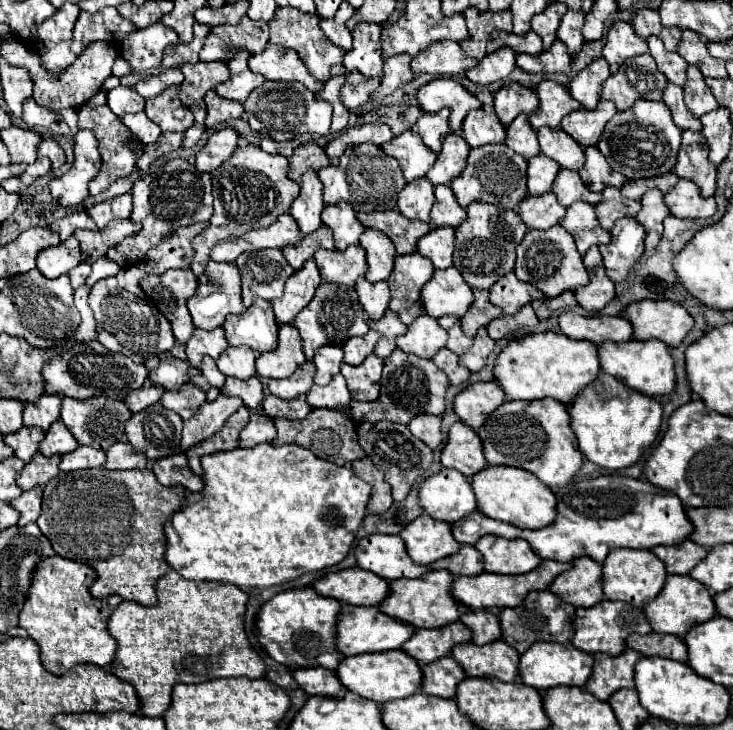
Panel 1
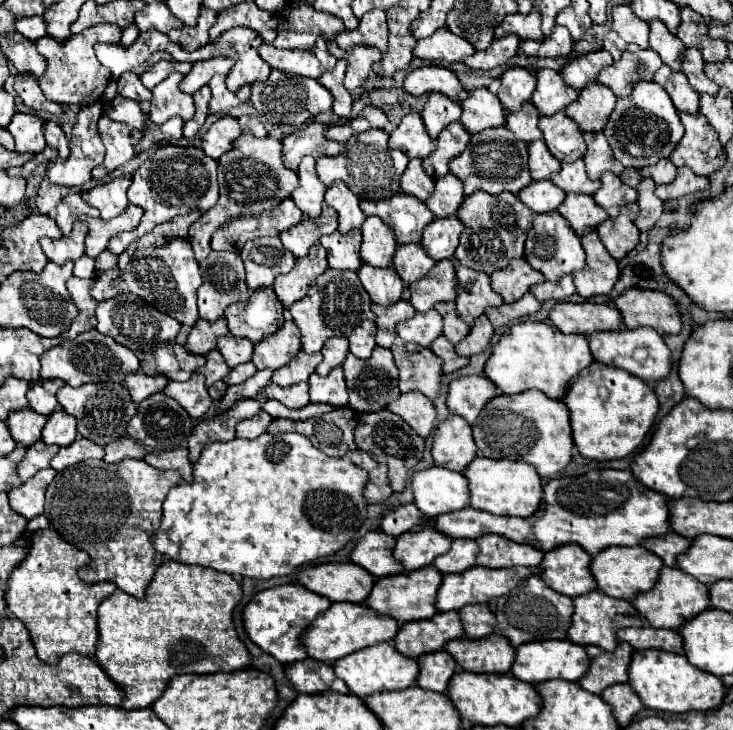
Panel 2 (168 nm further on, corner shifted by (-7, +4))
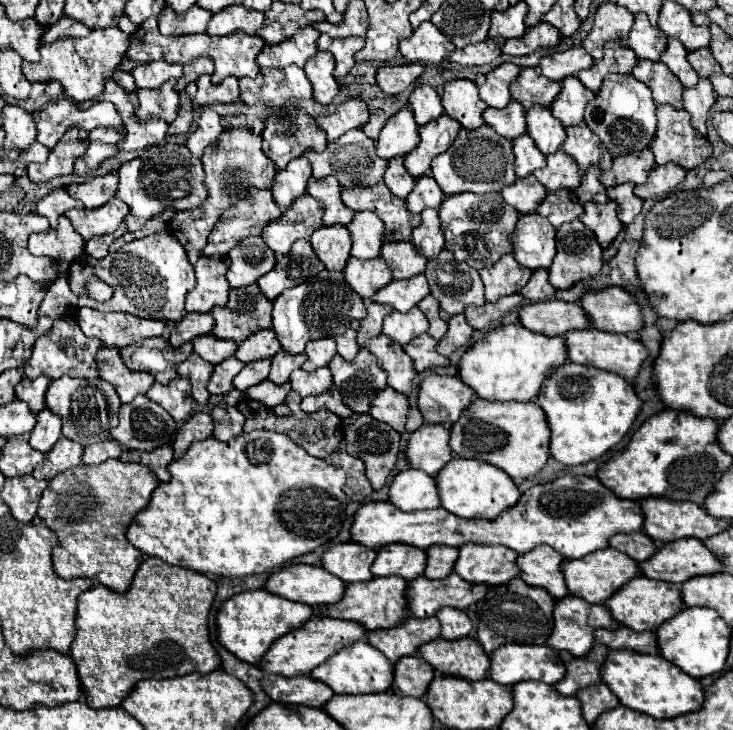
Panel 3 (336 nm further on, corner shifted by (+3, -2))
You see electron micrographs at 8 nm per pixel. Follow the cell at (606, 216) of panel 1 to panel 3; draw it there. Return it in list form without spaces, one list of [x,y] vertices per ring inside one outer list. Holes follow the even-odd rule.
[[[590,167],[588,173],[582,177],[582,185],[578,191],[574,191],[574,197],[578,201],[578,205],[586,205],[586,203],[604,203],[610,201],[610,197],[606,195],[606,187],[600,181],[602,171],[596,167]]]

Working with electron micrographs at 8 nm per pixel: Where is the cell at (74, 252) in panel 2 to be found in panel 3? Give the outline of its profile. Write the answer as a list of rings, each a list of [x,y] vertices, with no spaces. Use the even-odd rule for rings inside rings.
[[[62,215],[58,221],[58,229],[50,229],[46,233],[36,233],[28,241],[28,249],[32,255],[44,255],[52,259],[68,259],[74,261],[82,249],[82,237],[72,229],[72,223]]]

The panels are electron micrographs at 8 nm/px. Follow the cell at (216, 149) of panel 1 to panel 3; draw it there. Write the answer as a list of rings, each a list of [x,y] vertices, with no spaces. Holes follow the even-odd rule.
[[[204,109],[196,131],[192,131],[190,137],[188,137],[186,147],[190,149],[190,153],[194,157],[200,159],[204,155],[204,149],[208,145],[212,145],[220,137],[222,131],[224,131],[224,127],[220,125],[220,115],[216,111],[212,111],[212,109]]]

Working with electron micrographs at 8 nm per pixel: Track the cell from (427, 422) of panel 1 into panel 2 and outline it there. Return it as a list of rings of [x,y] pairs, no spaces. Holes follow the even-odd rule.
[[[420,391],[402,393],[398,399],[388,403],[388,409],[400,415],[420,437],[426,437],[436,425],[434,405]]]

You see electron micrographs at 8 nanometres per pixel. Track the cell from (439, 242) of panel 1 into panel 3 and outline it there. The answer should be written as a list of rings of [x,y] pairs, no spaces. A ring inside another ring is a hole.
[[[424,209],[422,223],[412,231],[414,247],[426,259],[436,257],[444,249],[444,235],[440,231],[440,217],[436,209]]]

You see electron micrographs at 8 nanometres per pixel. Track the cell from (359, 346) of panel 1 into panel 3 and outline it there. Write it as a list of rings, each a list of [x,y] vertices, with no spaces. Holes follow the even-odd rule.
[[[352,321],[352,325],[346,329],[344,335],[336,337],[336,343],[338,343],[338,353],[344,357],[344,359],[354,359],[356,353],[360,351],[358,343],[356,343],[356,335],[358,335],[358,329],[360,329],[360,321]]]

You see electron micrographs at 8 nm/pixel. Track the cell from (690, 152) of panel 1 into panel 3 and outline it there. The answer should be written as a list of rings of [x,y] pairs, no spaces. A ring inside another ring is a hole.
[[[658,105],[656,109],[658,115],[658,129],[656,129],[656,141],[652,145],[652,153],[656,157],[658,165],[666,165],[666,163],[676,163],[680,167],[688,169],[696,169],[698,165],[702,165],[706,159],[712,157],[712,145],[710,141],[696,133],[696,129],[692,127],[692,117],[688,117],[688,111],[674,111],[670,105]]]

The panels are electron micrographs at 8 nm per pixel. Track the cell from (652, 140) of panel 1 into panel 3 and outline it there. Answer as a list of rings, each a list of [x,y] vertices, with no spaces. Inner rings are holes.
[[[632,75],[606,77],[594,101],[586,105],[584,121],[600,137],[612,157],[650,149],[656,137],[656,103],[652,91]]]

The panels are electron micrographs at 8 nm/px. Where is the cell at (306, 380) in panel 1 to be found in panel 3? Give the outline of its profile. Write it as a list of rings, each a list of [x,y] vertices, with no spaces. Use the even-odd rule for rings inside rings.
[[[282,349],[272,357],[272,369],[270,369],[270,375],[268,375],[268,381],[276,383],[276,385],[282,385],[282,383],[288,383],[288,377],[292,375],[292,371],[300,369],[306,361],[306,353],[300,353],[300,355],[290,355],[290,353],[284,353]]]

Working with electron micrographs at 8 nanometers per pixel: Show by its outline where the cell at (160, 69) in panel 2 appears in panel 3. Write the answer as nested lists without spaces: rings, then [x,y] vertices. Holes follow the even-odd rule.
[[[152,61],[146,65],[138,65],[132,71],[136,85],[138,87],[160,87],[162,83],[166,83],[168,79],[178,79],[182,75],[182,65],[178,63],[164,63],[164,61]]]

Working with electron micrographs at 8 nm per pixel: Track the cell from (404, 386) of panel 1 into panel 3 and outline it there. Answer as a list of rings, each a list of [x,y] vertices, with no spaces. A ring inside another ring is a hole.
[[[378,335],[376,339],[366,343],[366,349],[376,355],[378,365],[388,373],[388,385],[398,393],[412,393],[412,381],[418,375],[412,359],[404,353],[402,345],[392,341],[386,335]]]

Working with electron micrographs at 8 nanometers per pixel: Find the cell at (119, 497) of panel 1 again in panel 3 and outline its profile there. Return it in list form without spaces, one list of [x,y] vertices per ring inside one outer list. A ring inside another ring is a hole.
[[[108,459],[96,467],[80,465],[50,479],[38,505],[38,517],[60,541],[52,555],[54,571],[62,579],[88,577],[116,593],[126,593],[144,559],[128,543],[126,531],[136,513],[148,505],[156,487],[158,479],[148,467],[120,459]]]

